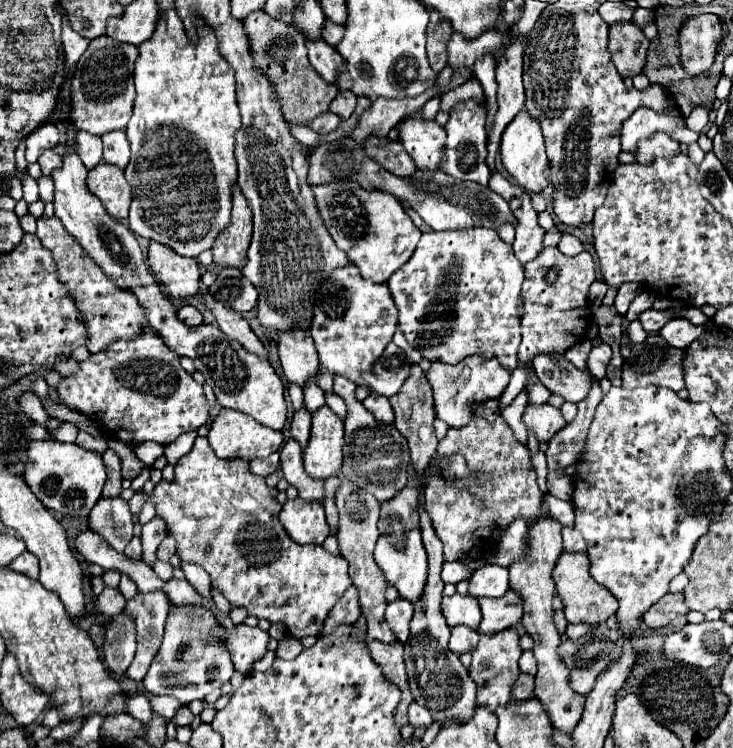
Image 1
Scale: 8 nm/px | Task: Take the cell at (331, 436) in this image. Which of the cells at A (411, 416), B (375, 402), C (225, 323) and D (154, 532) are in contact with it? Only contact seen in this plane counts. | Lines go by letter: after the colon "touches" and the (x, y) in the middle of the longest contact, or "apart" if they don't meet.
A: apart
B: apart
C: apart
D: apart

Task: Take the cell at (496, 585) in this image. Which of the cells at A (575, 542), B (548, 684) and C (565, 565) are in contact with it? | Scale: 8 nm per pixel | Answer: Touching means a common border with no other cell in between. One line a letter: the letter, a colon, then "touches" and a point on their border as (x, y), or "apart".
A: apart
B: touches (509, 577)
C: apart

